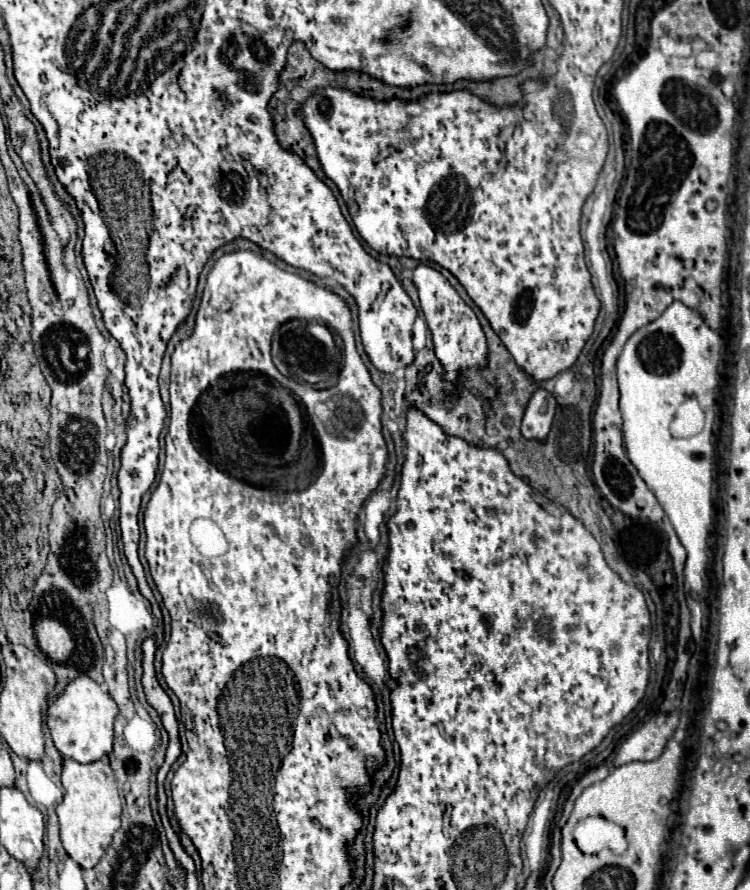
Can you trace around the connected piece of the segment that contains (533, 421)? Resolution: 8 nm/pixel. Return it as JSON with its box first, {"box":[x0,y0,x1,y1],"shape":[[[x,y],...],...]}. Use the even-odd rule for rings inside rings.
{"box":[522,388,556,440],"shape":[[[538,388],[532,398],[530,404],[524,412],[522,418],[522,434],[524,438],[530,440],[544,440],[544,436],[550,432],[552,420],[556,414],[556,398],[552,392]]]}

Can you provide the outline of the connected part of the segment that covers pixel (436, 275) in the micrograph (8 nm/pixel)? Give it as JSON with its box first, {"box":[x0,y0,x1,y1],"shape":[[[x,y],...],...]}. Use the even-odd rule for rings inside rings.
{"box":[412,266,486,382],"shape":[[[418,266],[412,272],[412,282],[418,290],[420,308],[424,312],[426,324],[432,332],[434,352],[446,370],[444,378],[450,382],[456,382],[460,370],[470,368],[470,366],[484,368],[484,360],[486,360],[484,332],[480,328],[480,322],[478,322],[474,310],[460,298],[460,294],[454,290],[454,286],[438,270],[434,270],[430,266]]]}

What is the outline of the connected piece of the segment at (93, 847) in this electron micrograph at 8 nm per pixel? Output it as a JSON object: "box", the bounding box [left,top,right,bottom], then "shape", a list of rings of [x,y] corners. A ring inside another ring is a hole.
{"box":[56,758,122,870],"shape":[[[64,758],[62,786],[66,794],[56,808],[60,818],[60,838],[68,856],[76,860],[82,868],[90,870],[100,862],[106,848],[110,846],[112,834],[120,828],[122,816],[118,786],[108,758],[90,764],[80,764],[76,760]]]}

